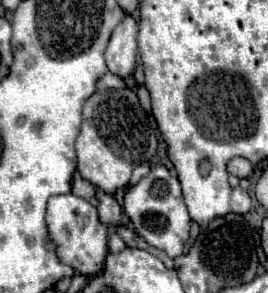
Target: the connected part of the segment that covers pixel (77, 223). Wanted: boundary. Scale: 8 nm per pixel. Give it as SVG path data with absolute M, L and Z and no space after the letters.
M72 193L56 195L48 199L48 213L46 213L50 239L56 243L56 253L62 263L72 265L76 273L82 275L96 275L102 269L102 263L108 255L108 229L98 219L98 211L82 197Z

